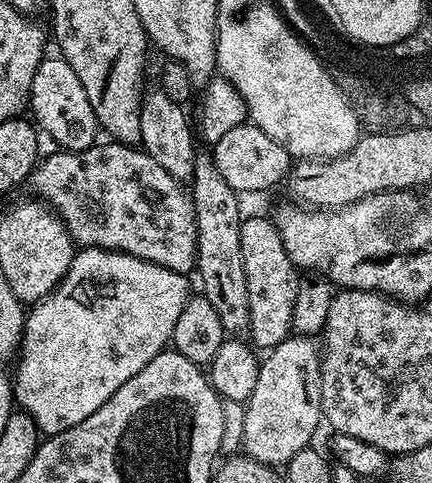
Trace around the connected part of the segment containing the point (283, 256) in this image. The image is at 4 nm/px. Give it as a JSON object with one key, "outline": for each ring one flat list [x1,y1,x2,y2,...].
{"outline":[[246,217,241,224,241,243,251,308,247,334,256,347,268,352,290,337,299,287,299,271,291,256,287,256,287,248,283,248,276,223,270,217]]}

